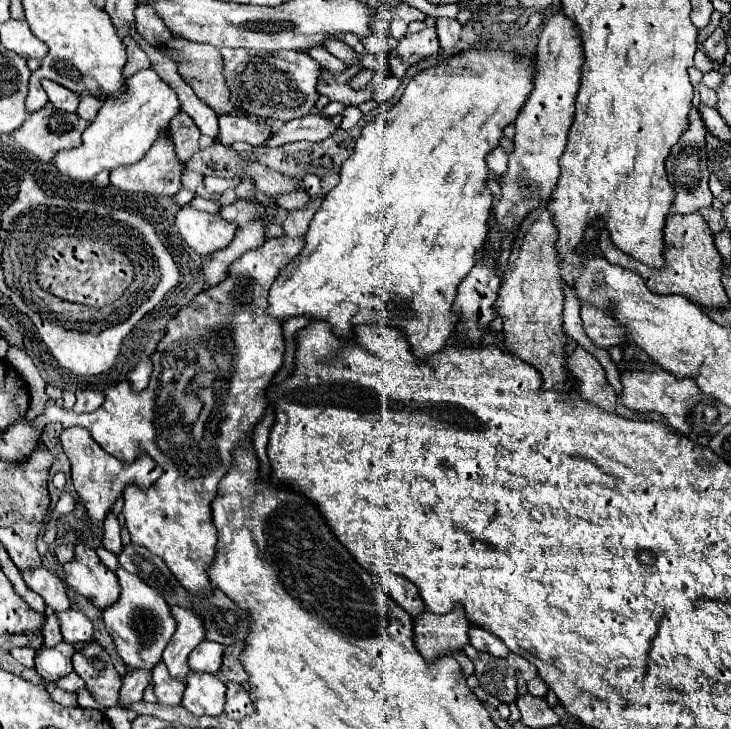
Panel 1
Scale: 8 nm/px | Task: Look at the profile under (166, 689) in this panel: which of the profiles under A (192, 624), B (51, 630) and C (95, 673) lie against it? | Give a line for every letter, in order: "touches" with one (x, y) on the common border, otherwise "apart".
A: touches (170, 674)
B: apart
C: apart

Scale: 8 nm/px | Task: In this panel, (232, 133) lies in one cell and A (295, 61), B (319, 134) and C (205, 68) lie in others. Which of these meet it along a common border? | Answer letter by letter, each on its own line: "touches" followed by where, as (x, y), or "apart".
A: touches (257, 118)
B: touches (269, 135)
C: touches (227, 113)

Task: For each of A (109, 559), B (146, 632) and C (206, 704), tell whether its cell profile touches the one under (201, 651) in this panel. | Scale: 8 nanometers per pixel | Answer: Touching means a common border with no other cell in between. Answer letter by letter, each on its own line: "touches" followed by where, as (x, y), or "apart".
A: apart
B: apart
C: touches (203, 672)

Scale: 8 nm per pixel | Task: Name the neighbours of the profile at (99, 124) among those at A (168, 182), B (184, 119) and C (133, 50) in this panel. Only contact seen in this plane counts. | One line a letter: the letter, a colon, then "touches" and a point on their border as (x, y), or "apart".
A: touches (142, 156)
B: touches (172, 118)
C: touches (136, 72)

